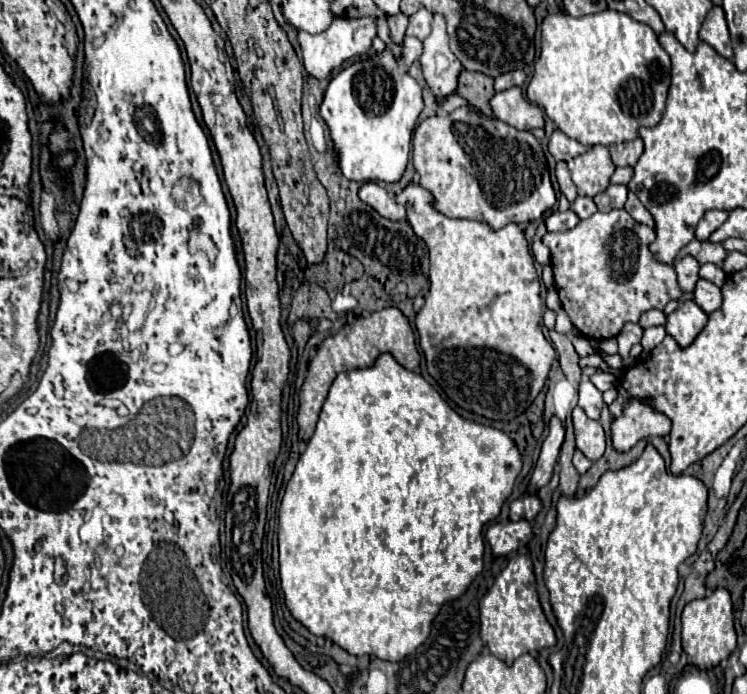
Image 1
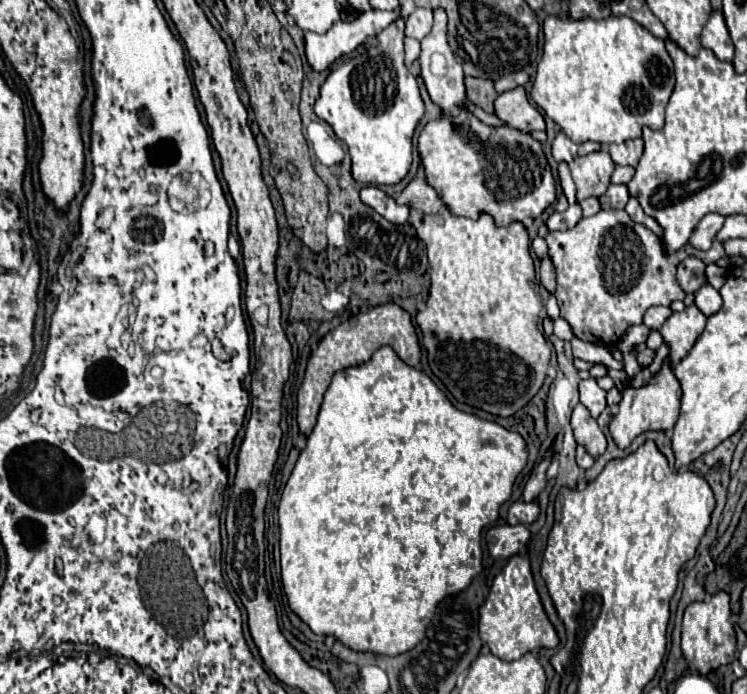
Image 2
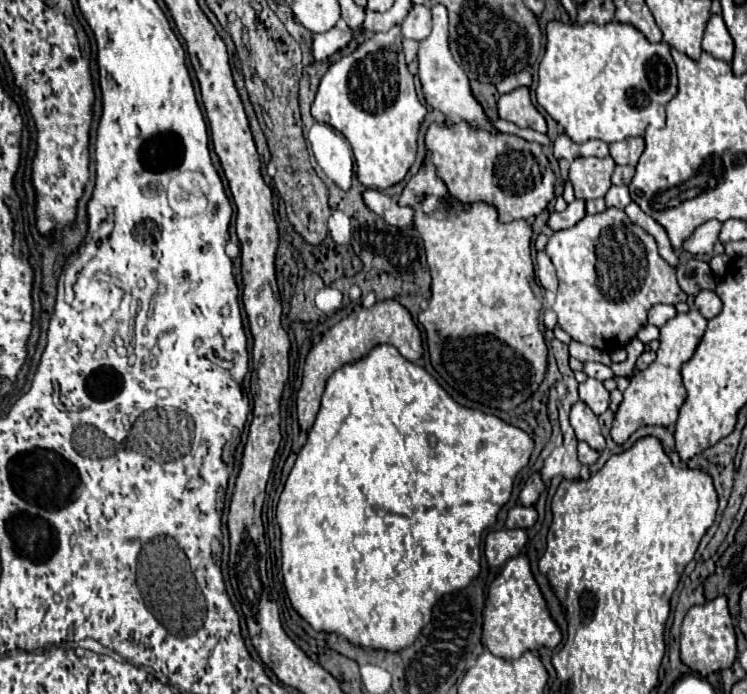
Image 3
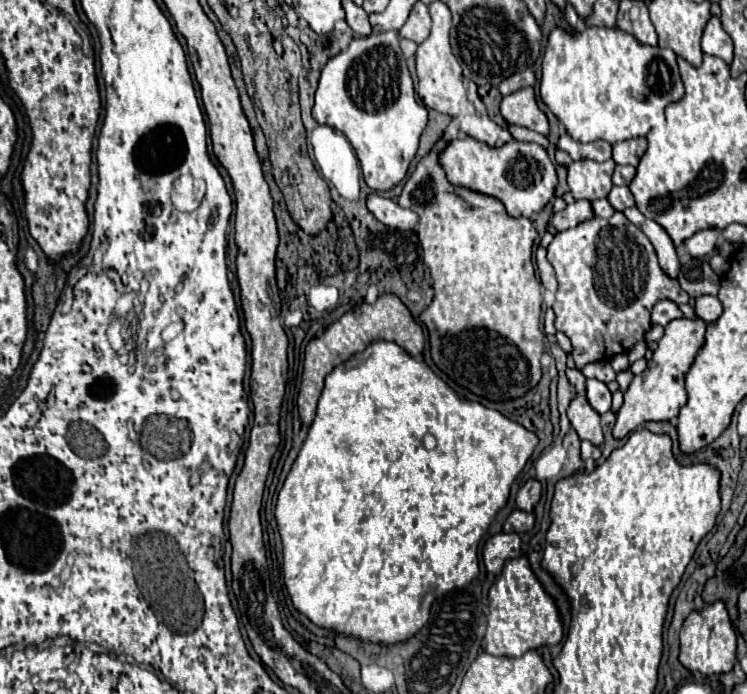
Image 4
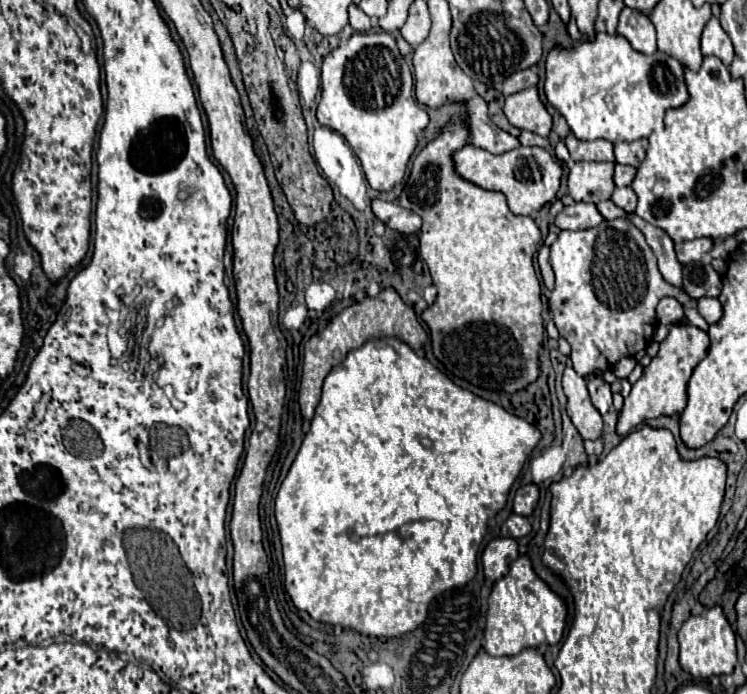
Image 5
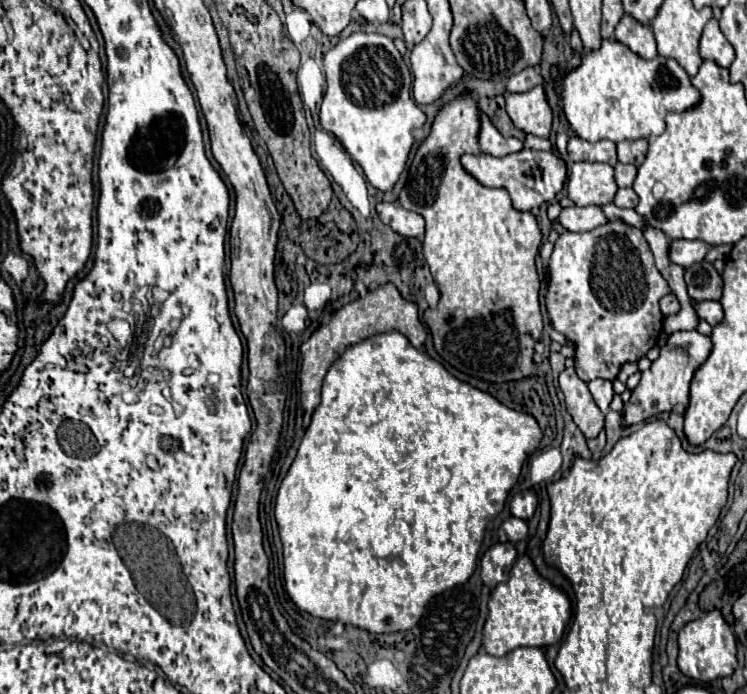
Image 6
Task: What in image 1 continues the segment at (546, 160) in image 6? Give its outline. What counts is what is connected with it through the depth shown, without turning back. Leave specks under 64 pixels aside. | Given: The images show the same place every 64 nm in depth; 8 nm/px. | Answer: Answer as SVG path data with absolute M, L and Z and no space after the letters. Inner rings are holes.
M462 106L450 114L426 118L414 132L414 168L420 174L420 186L432 192L434 206L448 218L468 218L490 224L494 230L510 222L538 220L556 204L546 156L532 132L516 130L496 118L482 118Z

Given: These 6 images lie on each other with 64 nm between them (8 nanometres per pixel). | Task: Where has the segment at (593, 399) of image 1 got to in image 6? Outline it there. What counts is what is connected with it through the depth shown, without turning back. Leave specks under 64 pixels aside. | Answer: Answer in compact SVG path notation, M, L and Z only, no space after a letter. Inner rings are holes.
M592 380L592 382L588 382L588 388L590 388L590 394L592 394L594 402L598 404L598 408L602 412L608 412L608 406L610 406L612 396L614 396L612 382L608 382L608 380Z

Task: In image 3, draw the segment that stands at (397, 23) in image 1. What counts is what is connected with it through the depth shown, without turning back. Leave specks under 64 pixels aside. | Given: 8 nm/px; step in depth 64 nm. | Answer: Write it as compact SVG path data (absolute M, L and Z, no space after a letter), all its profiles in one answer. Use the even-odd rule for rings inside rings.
M394 26L388 32L376 32L372 38L358 44L358 48L352 54L342 56L340 60L330 64L330 68L320 80L316 100L312 104L314 120L330 124L334 130L344 134L346 140L350 142L358 166L358 180L364 186L378 190L398 184L408 174L416 158L416 150L418 150L416 140L426 116L426 108L416 96L414 78L406 68L404 52L400 52L400 48L402 48L400 26Z

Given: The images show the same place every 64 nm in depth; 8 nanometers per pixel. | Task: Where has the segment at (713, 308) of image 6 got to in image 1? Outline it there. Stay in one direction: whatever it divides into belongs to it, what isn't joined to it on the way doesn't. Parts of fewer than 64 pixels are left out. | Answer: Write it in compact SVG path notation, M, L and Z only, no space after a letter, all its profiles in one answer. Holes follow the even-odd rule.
M700 280L696 284L696 290L694 290L694 302L706 312L714 312L722 306L722 292L718 286L714 286L712 282L708 280Z

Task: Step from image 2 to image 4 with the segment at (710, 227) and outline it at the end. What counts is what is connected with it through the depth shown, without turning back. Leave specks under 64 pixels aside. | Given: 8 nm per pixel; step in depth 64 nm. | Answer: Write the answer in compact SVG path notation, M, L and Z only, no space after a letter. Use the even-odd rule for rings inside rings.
M702 230L696 232L692 238L688 238L682 250L692 258L704 258L716 248L716 242L718 242L718 230Z

